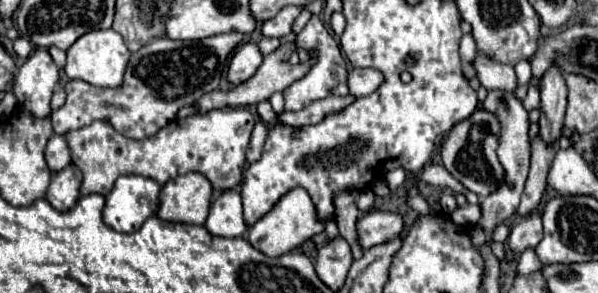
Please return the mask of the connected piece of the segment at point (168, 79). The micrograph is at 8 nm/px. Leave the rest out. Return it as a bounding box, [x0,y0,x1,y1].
[51,32,245,138]

